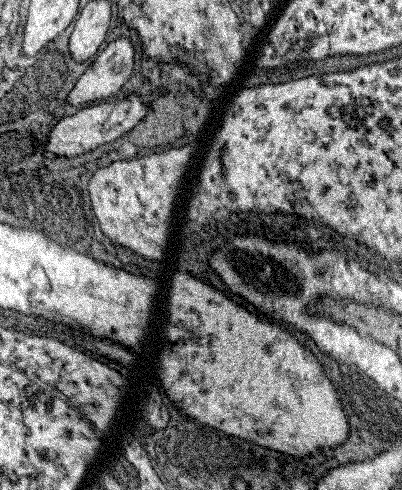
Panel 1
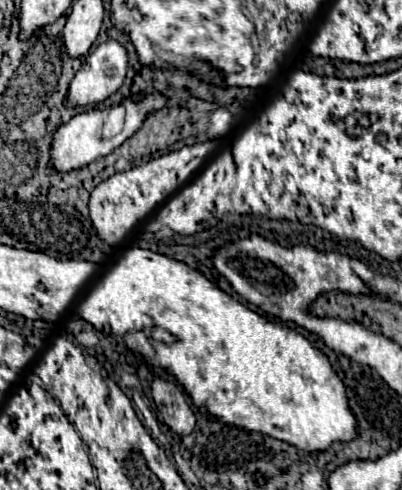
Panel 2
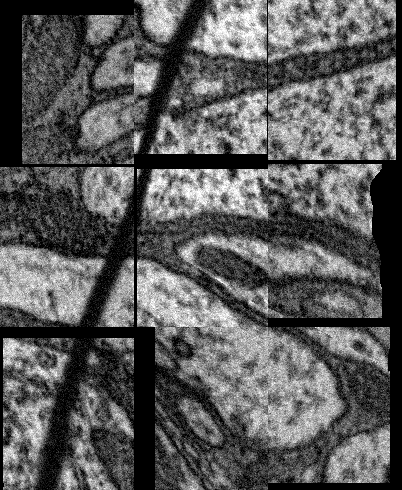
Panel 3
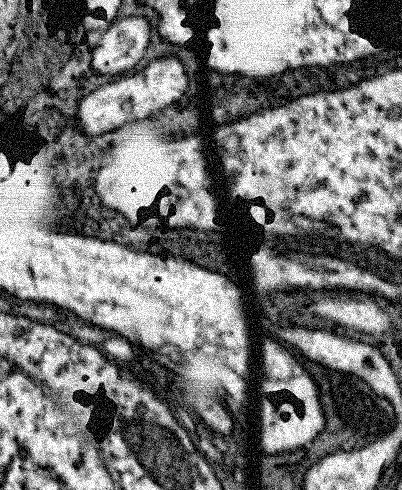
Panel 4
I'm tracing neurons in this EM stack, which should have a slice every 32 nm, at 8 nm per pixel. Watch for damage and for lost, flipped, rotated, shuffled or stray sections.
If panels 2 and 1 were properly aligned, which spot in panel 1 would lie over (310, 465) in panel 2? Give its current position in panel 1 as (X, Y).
(293, 467)

